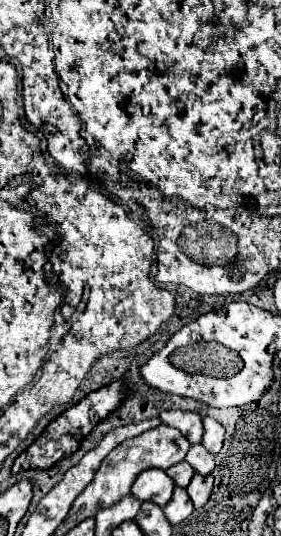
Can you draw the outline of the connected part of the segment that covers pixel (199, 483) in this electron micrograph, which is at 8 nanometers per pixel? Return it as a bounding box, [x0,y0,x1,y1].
[187,474,213,508]

